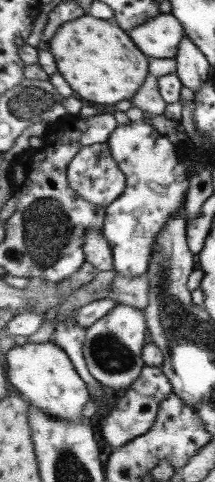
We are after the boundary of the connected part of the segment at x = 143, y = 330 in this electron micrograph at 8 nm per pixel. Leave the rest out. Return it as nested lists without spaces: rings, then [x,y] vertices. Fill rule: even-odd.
[[[119,304],[107,316],[86,329],[84,353],[91,374],[105,386],[115,390],[128,390],[140,376],[145,366],[141,350],[149,336],[147,317],[144,310]]]

